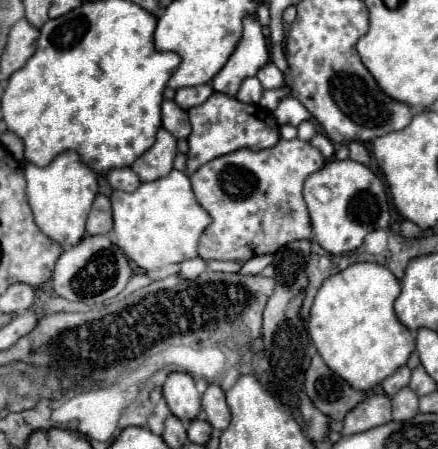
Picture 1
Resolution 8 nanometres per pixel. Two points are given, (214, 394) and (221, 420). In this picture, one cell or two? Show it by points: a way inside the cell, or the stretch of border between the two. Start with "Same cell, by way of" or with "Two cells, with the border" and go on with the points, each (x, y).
Same cell, by way of (209, 408)

